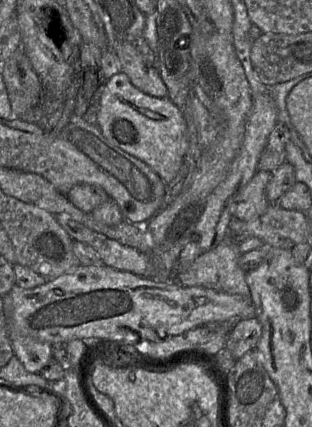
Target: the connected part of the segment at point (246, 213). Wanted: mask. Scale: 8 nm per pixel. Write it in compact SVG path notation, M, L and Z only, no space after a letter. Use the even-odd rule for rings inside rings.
M256 171L250 181L230 200L228 210L233 218L251 221L261 216L270 202L265 189L271 178L271 172Z

